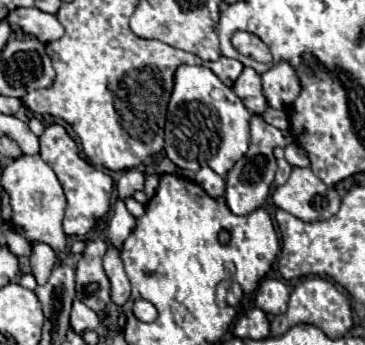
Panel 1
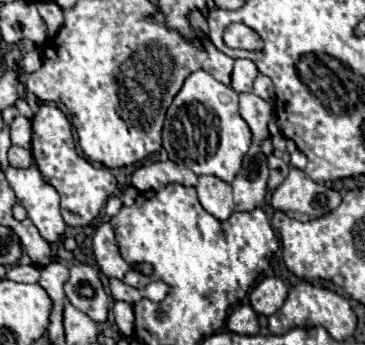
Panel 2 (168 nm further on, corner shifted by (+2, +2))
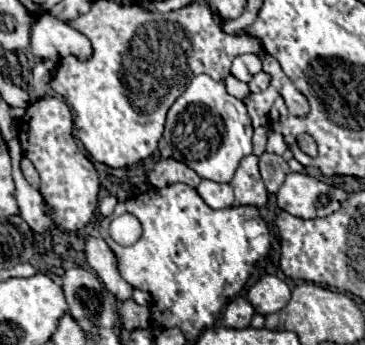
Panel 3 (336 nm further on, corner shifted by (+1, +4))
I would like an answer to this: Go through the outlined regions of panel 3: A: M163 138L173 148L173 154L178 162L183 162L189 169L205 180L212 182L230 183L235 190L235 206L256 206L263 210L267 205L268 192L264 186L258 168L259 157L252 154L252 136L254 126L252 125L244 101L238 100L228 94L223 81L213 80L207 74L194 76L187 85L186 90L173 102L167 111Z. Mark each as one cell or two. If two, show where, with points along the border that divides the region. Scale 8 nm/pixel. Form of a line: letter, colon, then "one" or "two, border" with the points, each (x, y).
A: two, border (251, 154), (245, 156), (238, 163), (230, 183)

